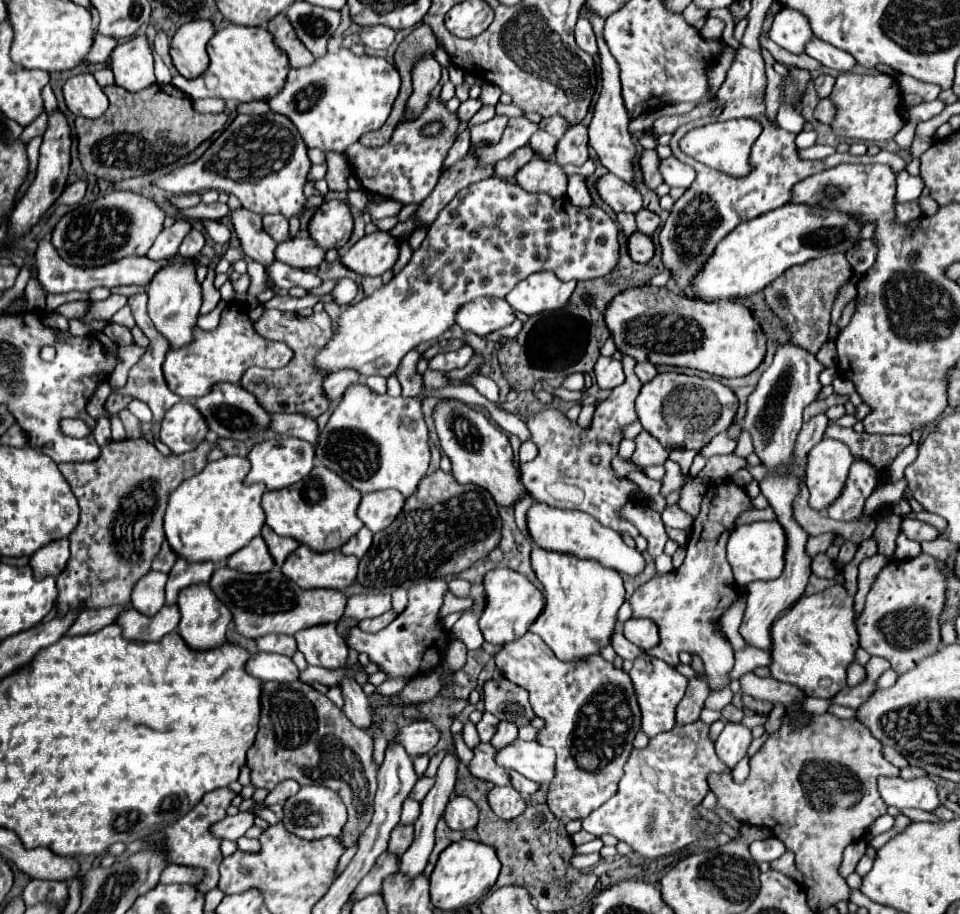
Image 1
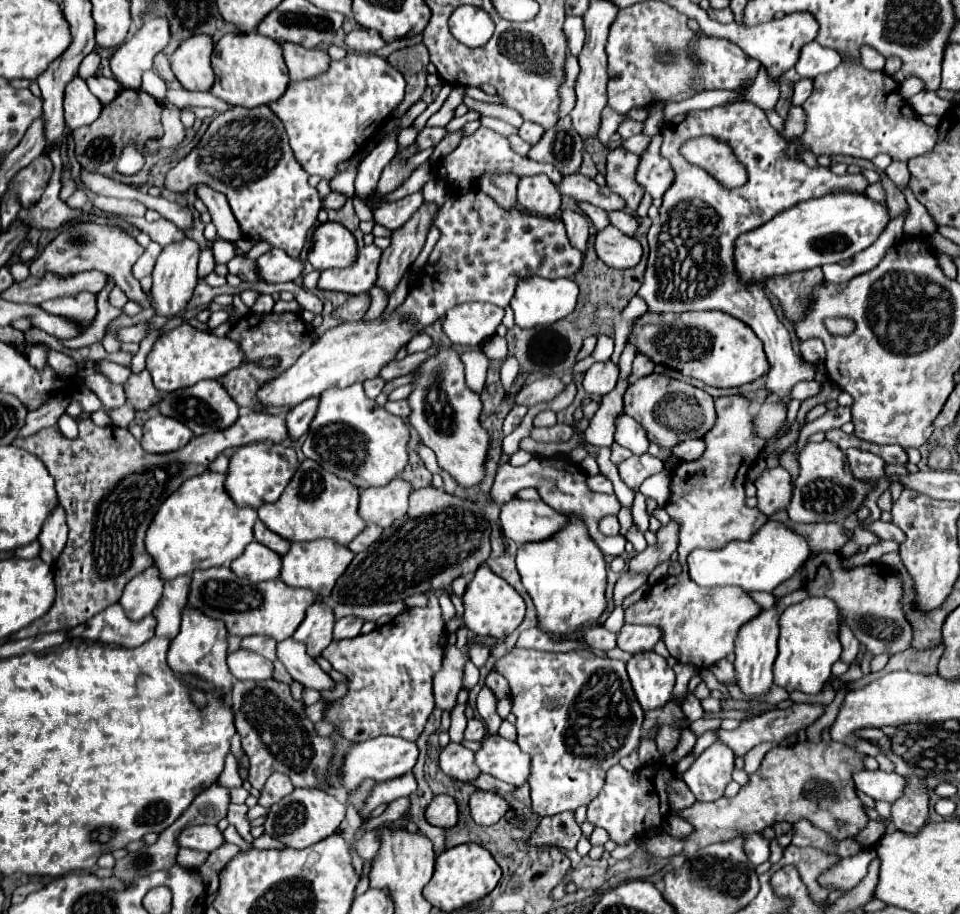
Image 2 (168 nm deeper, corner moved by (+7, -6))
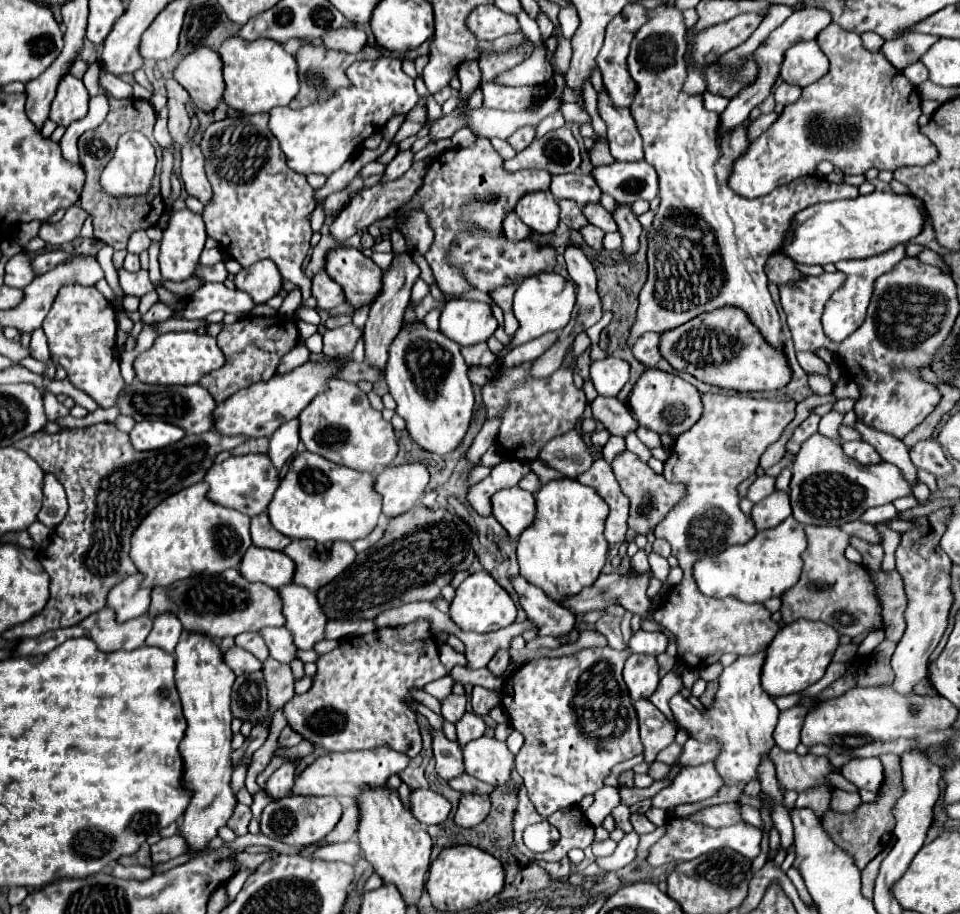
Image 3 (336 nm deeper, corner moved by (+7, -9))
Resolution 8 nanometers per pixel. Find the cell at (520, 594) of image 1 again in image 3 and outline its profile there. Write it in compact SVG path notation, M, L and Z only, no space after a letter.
M485 570L469 574L465 582L461 582L461 586L457 588L457 594L451 602L451 620L461 630L473 630L473 632L485 634L485 632L493 632L493 630L513 624L515 618L517 618L517 606L513 598Z

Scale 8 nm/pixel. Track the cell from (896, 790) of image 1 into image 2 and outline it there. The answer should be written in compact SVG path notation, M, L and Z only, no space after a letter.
M881 769L857 771L853 773L853 781L855 781L855 787L867 793L871 799L887 801L887 803L893 803L901 795L901 789L905 787L905 781L901 775L885 773Z

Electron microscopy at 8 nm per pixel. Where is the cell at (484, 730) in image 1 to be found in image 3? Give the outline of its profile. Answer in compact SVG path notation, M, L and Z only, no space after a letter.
M467 712L467 714L455 724L455 728L457 728L457 740L459 740L459 744L463 746L463 744L467 744L467 742L477 740L477 738L483 736L483 732L485 732L485 722L483 722L481 716L477 716L477 714L473 714L473 712Z

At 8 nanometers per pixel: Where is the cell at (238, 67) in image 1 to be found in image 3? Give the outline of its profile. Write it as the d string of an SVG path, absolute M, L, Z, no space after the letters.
M239 36L227 38L219 48L219 56L223 60L223 76L225 76L223 102L239 112L245 114L269 112L275 106L287 106L291 98L299 92L295 58L273 40L261 38L247 42L241 40Z

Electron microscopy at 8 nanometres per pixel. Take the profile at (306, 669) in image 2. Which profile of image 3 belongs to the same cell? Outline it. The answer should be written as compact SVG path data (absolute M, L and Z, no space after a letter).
M263 628L261 636L267 642L271 656L283 664L297 660L297 646L293 644L293 634L287 628Z

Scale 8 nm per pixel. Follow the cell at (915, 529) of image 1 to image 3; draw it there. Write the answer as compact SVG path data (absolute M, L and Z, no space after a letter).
M855 520L855 522L849 522L849 524L845 524L843 526L843 530L847 532L847 534L851 534L851 536L859 536L859 538L863 538L863 540L867 540L867 542L871 542L871 544L881 544L881 534L877 532L877 528L873 526L873 524L867 524L867 522L863 522L863 520Z

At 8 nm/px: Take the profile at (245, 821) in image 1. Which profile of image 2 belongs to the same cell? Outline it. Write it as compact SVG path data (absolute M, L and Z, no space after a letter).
M215 825L189 827L189 829L183 829L181 835L177 837L179 847L187 847L187 849L195 849L195 851L207 851L207 853L215 851L223 843L225 843L225 839Z

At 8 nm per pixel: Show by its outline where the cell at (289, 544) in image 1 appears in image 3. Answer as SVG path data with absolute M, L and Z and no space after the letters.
M259 514L259 516L251 518L251 538L253 538L255 546L269 548L269 550L283 550L291 542L291 538L279 534L271 526L267 514Z

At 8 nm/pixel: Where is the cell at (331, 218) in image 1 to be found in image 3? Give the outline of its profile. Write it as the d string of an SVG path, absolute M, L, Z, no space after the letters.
M339 246L327 252L325 270L337 284L341 284L347 304L353 308L371 304L381 290L383 272L357 248Z

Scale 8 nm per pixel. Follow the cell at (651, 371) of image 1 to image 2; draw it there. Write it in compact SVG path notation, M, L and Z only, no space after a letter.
M637 353L635 359L633 359L633 377L635 377L635 379L645 377L645 375L653 373L653 367L655 367L655 363L653 363L647 355Z

